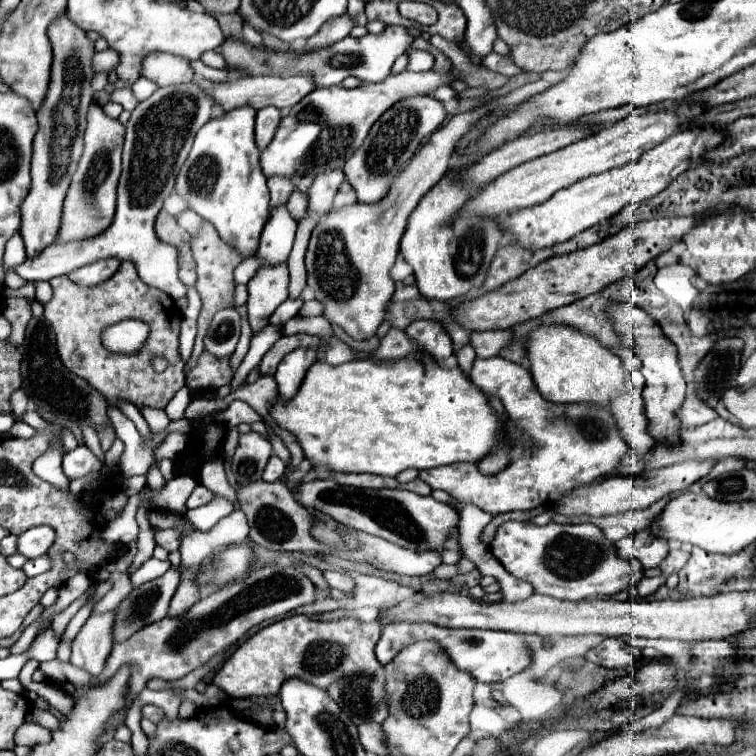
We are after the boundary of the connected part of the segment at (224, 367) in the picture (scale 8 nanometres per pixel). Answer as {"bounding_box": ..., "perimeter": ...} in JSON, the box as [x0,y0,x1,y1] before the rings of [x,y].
{"bounding_box":[186,350,232,390],"perimeter":[[[204,350],[196,360],[196,366],[186,374],[186,386],[192,390],[218,390],[220,386],[230,384],[232,376],[230,356],[218,358]]]}

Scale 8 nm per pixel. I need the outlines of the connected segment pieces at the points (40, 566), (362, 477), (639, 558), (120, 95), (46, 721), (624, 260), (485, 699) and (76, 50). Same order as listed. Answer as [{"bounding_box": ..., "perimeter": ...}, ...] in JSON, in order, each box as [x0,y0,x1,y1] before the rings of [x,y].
[{"bounding_box":[22,556,52,576],"perimeter":[[[40,556],[40,558],[28,560],[28,562],[22,566],[22,572],[24,572],[26,576],[36,576],[36,574],[46,572],[50,566],[52,566],[50,558],[48,558],[48,556]]]},{"bounding_box":[332,472,400,488],"perimeter":[[[332,472],[332,478],[338,480],[342,486],[356,486],[356,488],[396,488],[400,482],[396,478],[374,476],[374,474],[338,474]]]},{"bounding_box":[616,530,668,568],"perimeter":[[[640,530],[618,540],[616,550],[620,558],[638,562],[642,568],[656,568],[668,554],[666,542],[652,536],[648,530]]]},{"bounding_box":[110,88,136,110],"perimeter":[[[116,88],[112,94],[110,94],[110,100],[112,102],[120,102],[124,108],[128,108],[128,110],[132,110],[134,106],[136,106],[136,98],[132,96],[132,92],[128,90],[128,88]]]},{"bounding_box":[26,708,60,730],"perimeter":[[[32,708],[32,712],[26,716],[26,720],[34,720],[34,722],[38,722],[38,724],[44,724],[44,726],[50,728],[50,730],[58,730],[58,726],[60,726],[58,718],[56,718],[52,712],[40,710],[40,708]]]},{"bounding_box":[456,218,698,330],"perimeter":[[[656,218],[630,224],[618,234],[608,236],[590,248],[576,250],[566,256],[548,258],[546,262],[540,262],[534,270],[528,270],[526,274],[504,284],[502,288],[462,304],[456,310],[456,320],[468,330],[506,330],[514,324],[540,318],[548,310],[568,306],[580,298],[604,290],[620,278],[632,276],[644,264],[670,250],[672,244],[680,242],[686,230],[694,228],[696,220],[698,218]]]},{"bounding_box":[474,684,496,706],"perimeter":[[[476,684],[474,688],[474,702],[478,706],[496,706],[496,702],[492,700],[492,686],[490,684]]]},{"bounding_box":[20,14,94,254],"perimeter":[[[66,14],[58,18],[48,30],[52,42],[52,74],[50,86],[42,106],[38,108],[38,132],[34,136],[32,154],[32,188],[22,204],[22,226],[20,234],[26,246],[26,254],[38,254],[58,238],[58,222],[62,216],[62,202],[70,186],[70,178],[78,166],[82,154],[82,130],[86,128],[86,110],[92,104],[90,80],[94,44],[86,32],[70,22]]]}]

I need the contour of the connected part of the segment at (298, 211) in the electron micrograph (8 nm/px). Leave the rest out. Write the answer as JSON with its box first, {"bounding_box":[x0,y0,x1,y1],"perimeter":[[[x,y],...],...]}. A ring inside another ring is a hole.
{"bounding_box":[286,190,306,222],"perimeter":[[[294,190],[294,192],[292,192],[292,196],[290,196],[290,202],[286,204],[286,208],[288,208],[290,216],[292,216],[296,222],[298,222],[298,220],[302,220],[302,218],[304,218],[304,214],[306,214],[306,194],[302,194],[302,192]]]}

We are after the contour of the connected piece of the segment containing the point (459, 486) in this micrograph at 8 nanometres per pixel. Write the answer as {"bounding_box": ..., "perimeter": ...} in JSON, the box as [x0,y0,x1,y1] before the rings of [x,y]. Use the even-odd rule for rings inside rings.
{"bounding_box":[420,358,628,514],"perimeter":[[[476,358],[470,370],[470,380],[486,394],[498,396],[500,402],[504,404],[506,412],[510,412],[510,420],[512,424],[518,428],[518,432],[522,434],[524,440],[532,440],[538,444],[538,448],[526,450],[520,454],[520,458],[516,458],[514,462],[510,462],[510,466],[506,470],[502,470],[500,474],[488,478],[484,474],[480,474],[476,470],[476,464],[450,464],[450,466],[442,466],[436,468],[432,472],[420,472],[420,478],[432,486],[432,488],[440,488],[444,492],[448,492],[458,504],[474,504],[490,514],[502,514],[502,512],[512,512],[512,510],[532,510],[540,504],[556,502],[562,498],[562,494],[566,494],[568,490],[574,490],[578,486],[590,484],[594,480],[598,480],[600,476],[606,476],[608,472],[612,472],[614,468],[620,466],[622,458],[628,454],[628,444],[622,436],[622,432],[618,430],[612,412],[608,408],[598,410],[598,406],[578,406],[578,404],[552,404],[546,402],[532,380],[530,370],[526,370],[520,364],[514,364],[506,358]]]}

